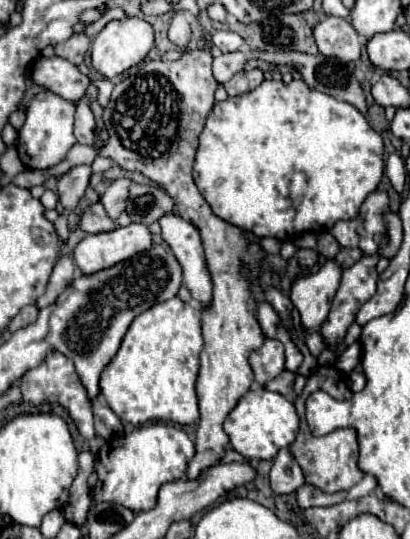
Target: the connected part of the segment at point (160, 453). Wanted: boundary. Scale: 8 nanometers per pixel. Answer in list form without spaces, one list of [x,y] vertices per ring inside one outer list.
[[[150,422],[122,438],[114,448],[104,448],[96,460],[96,472],[106,502],[118,502],[132,512],[154,508],[162,484],[178,480],[186,474],[186,466],[194,456],[194,442],[188,434],[172,424]]]

